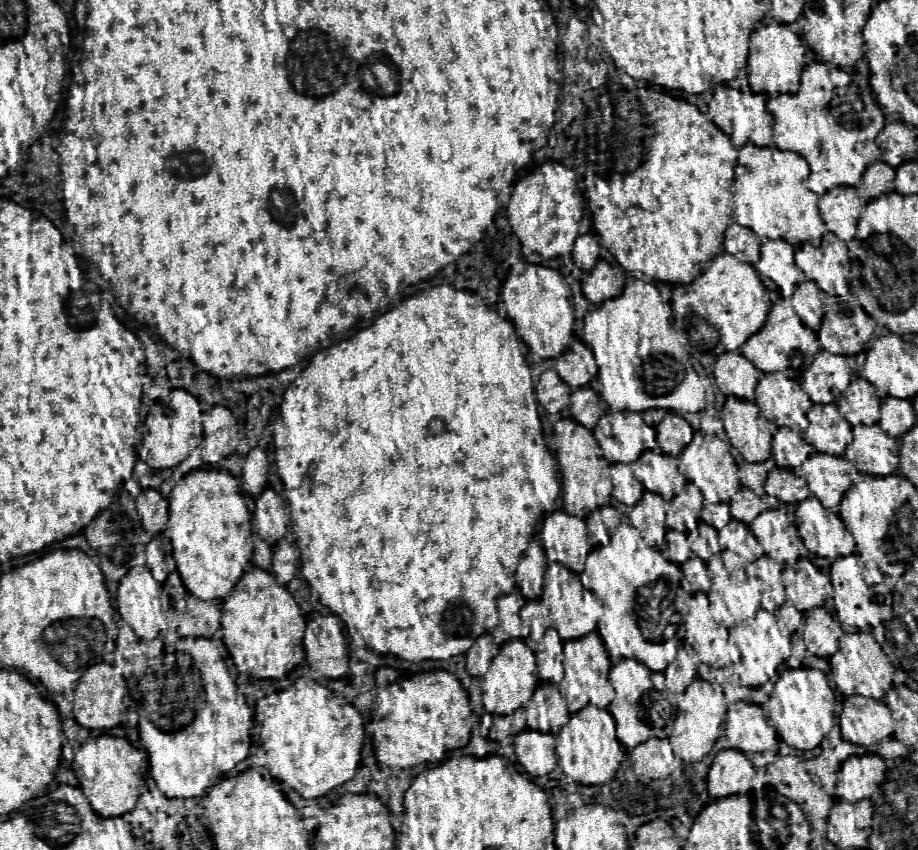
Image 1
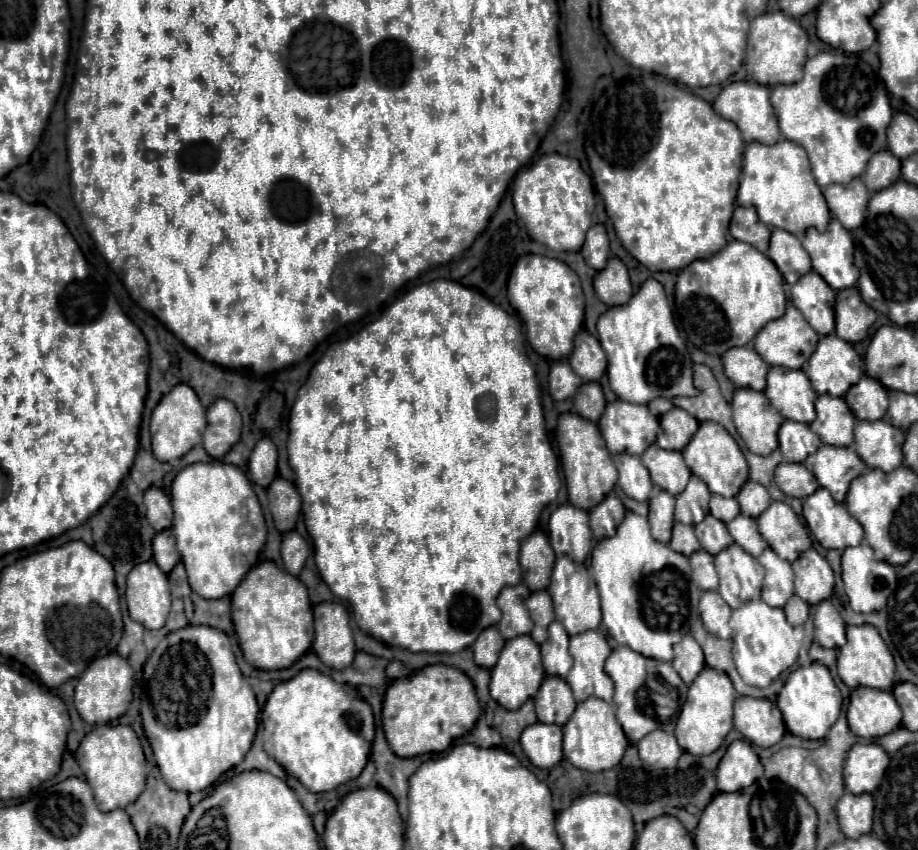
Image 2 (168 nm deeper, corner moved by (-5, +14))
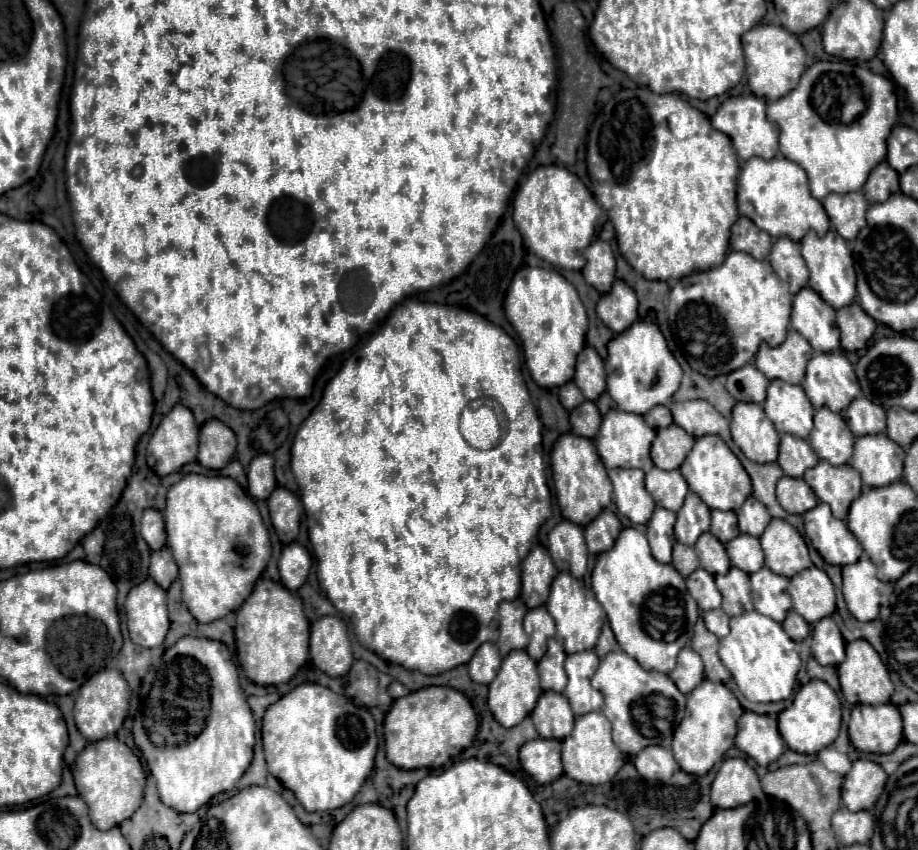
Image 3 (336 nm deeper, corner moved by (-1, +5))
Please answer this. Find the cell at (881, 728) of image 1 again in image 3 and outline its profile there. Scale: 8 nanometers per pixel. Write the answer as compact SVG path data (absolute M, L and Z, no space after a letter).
M856 704L852 708L848 734L860 752L890 754L902 742L900 712L894 704Z

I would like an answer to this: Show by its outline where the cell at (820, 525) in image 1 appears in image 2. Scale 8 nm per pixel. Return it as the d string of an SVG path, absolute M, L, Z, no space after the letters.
M818 487L816 493L802 499L802 507L808 529L822 547L842 551L862 541L862 525L846 511L842 503L832 499L828 489Z

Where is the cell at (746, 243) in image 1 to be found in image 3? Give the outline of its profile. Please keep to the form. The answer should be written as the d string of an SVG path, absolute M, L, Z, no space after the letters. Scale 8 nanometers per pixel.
M744 216L738 218L738 222L732 226L732 250L746 252L754 256L756 260L766 260L772 248L772 236L764 230L756 228L756 224Z

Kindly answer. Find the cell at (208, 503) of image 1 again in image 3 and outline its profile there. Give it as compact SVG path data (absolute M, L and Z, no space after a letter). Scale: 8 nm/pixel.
M188 474L168 490L164 520L168 534L166 546L172 550L180 568L182 600L190 614L198 622L208 624L238 610L252 592L256 580L262 576L270 558L270 536L252 498L248 498L242 486L232 478Z

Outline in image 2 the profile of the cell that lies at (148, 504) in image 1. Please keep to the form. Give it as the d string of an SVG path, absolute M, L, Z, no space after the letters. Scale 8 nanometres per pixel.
M152 485L144 495L146 519L156 531L164 531L172 527L172 503L170 497L156 485Z

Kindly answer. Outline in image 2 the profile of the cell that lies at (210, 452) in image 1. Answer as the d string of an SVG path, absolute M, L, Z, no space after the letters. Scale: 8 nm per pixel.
M216 399L208 407L208 427L204 431L204 449L210 457L220 459L240 439L242 419L236 405L228 399Z

